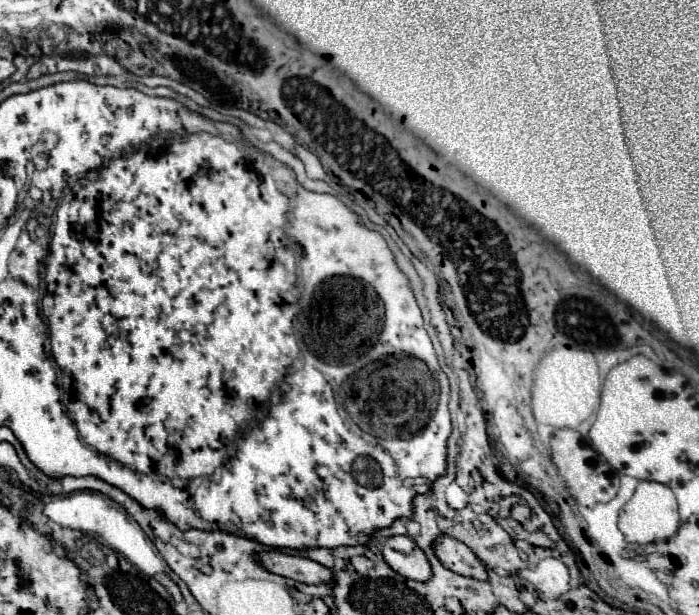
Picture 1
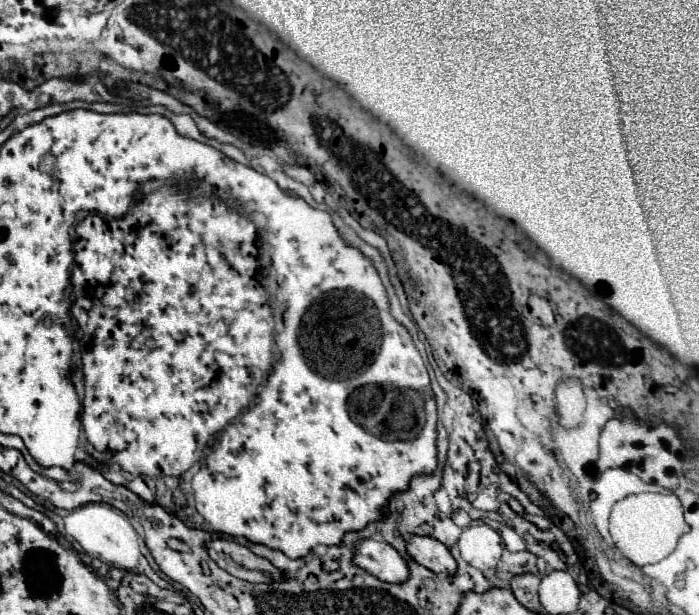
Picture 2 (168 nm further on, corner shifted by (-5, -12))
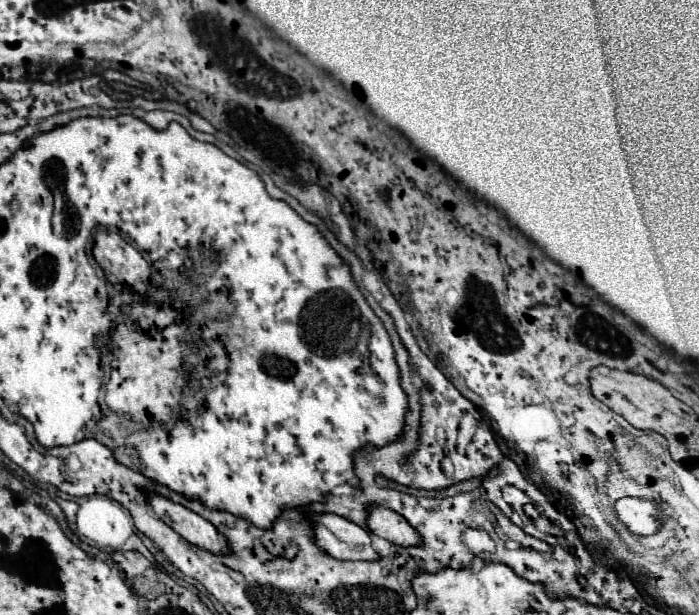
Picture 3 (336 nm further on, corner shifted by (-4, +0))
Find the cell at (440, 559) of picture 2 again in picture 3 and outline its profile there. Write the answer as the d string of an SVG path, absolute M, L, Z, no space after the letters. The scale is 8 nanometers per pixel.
M373 506L369 518L369 530L375 536L381 536L389 542L393 542L395 546L421 546L423 544L423 536L397 512L383 508L383 506Z

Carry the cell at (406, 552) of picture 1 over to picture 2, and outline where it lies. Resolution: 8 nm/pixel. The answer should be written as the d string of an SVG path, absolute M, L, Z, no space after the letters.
M360 540L354 548L354 564L384 582L400 584L408 580L408 568L402 556L382 540Z

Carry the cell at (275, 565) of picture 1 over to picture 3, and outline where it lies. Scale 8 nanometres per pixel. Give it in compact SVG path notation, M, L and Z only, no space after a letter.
M149 496L151 506L155 508L157 516L169 524L175 532L179 532L187 542L213 552L213 554L229 554L229 540L205 518L197 516L195 512L187 510L181 504L173 504L161 496Z

